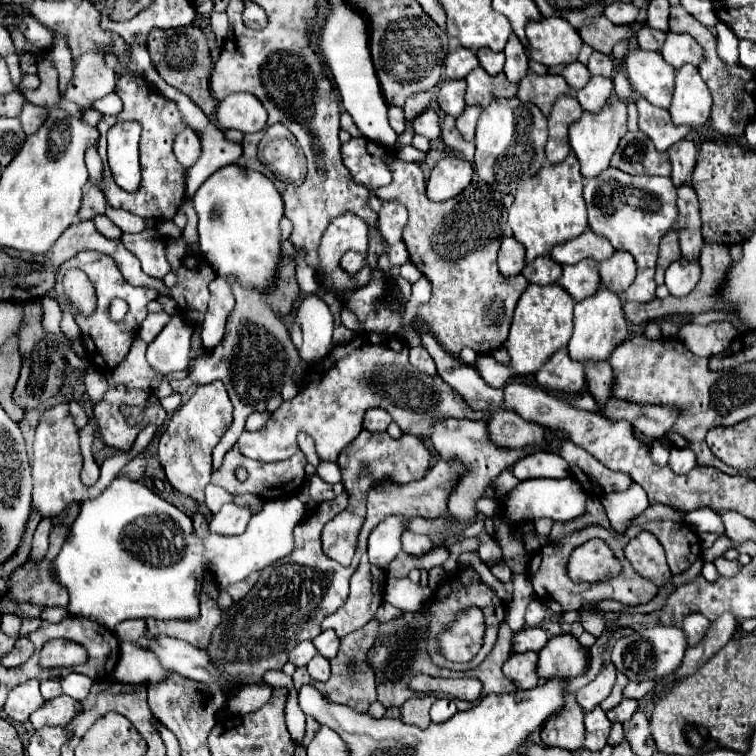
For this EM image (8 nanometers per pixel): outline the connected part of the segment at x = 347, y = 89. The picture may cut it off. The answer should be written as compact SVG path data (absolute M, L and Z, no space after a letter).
M345 1L331 7L323 27L319 29L319 53L325 59L327 69L331 71L331 77L339 89L345 111L353 117L359 131L371 141L377 141L384 146L393 146L396 143L397 134L389 125L387 117L389 107L387 103L385 104L375 69L373 69L365 17L361 17L361 13L357 13L355 9L349 9Z

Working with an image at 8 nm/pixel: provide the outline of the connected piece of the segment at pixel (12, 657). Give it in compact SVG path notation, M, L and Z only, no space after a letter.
M21 637L21 639L15 643L15 649L1 659L1 665L5 665L5 667L19 667L19 665L23 665L31 655L33 655L33 643L31 643L27 637Z

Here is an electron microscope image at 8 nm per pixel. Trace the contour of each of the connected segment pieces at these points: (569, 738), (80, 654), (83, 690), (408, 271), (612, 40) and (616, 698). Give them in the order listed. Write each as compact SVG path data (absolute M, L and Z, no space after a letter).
M571 693L565 695L565 705L541 729L541 739L547 747L561 747L577 751L583 745L583 717L585 711L579 707Z
M53 639L47 641L41 649L41 667L75 667L87 661L87 653L83 645L77 645L69 639Z
M69 673L67 677L61 679L63 693L77 699L77 701L83 701L89 695L92 684L93 680L86 675L81 675L81 673Z
M407 261L405 265L401 265L401 267L399 267L399 275L401 275L401 277L405 277L407 281L415 283L415 281L421 277L421 271L419 271L411 261Z
M597 17L597 21L591 21L589 25L583 25L583 29L579 31L581 39L591 45L593 49L611 55L611 49L617 41L621 39L629 39L633 35L633 29L629 25L613 25L611 21L607 21L607 17Z
M617 673L617 681L615 681L615 685L613 685L613 689L611 689L611 693L609 693L609 697L599 705L603 711L609 711L611 707L615 707L615 705L619 705L619 701L623 699L623 687L627 685L627 677L623 675L623 673Z

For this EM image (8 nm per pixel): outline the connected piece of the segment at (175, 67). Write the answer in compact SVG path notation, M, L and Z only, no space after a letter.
M189 27L181 31L163 31L163 29L153 29L147 39L147 49L153 59L153 65L157 67L159 75L185 95L189 95L203 111L205 115L215 113L215 99L209 87L209 75L211 75L211 53L207 47L207 37L201 29Z

